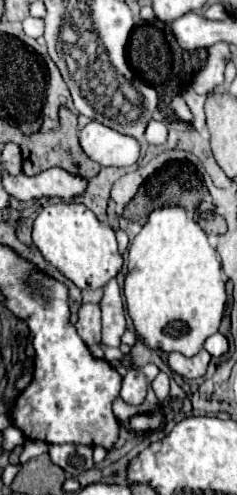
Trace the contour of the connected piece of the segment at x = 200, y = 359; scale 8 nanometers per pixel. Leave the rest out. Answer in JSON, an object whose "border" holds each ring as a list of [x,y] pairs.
{"border":[[[201,349],[195,357],[185,357],[181,353],[171,353],[169,355],[169,367],[171,371],[175,371],[177,375],[181,375],[183,379],[195,379],[195,377],[203,377],[207,371],[207,365],[211,361],[211,355]]]}

